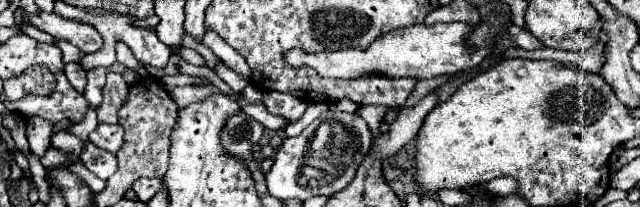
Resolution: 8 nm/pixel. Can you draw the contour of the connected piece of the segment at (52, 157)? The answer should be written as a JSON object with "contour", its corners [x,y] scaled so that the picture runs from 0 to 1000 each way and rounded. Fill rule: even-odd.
{"contour":[[[73,715],[70,754],[67,754],[67,773],[64,773],[64,792],[67,792],[70,812],[80,812],[80,802],[95,792],[95,783],[102,783],[102,754],[98,754],[92,725],[86,725],[86,715]]]}

